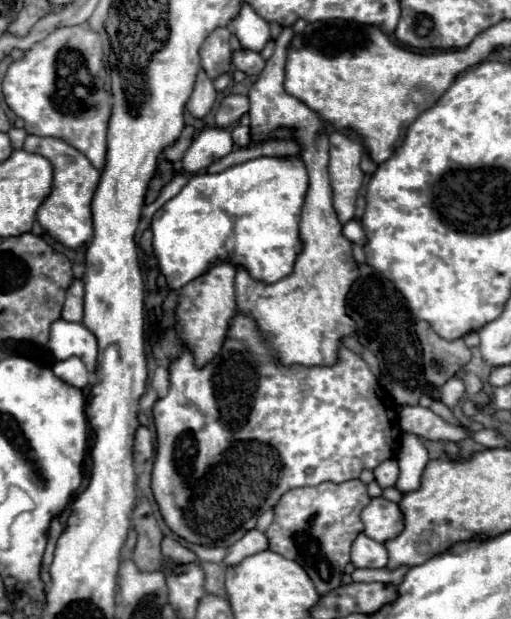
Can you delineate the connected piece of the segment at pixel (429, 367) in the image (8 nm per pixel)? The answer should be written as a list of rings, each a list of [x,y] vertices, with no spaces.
[[[419,321],[415,329],[423,347],[425,377],[433,387],[445,385],[449,377],[455,377],[457,371],[471,361],[471,349],[463,343],[463,339],[445,341],[437,337],[437,333],[433,333],[431,325],[425,321]]]

